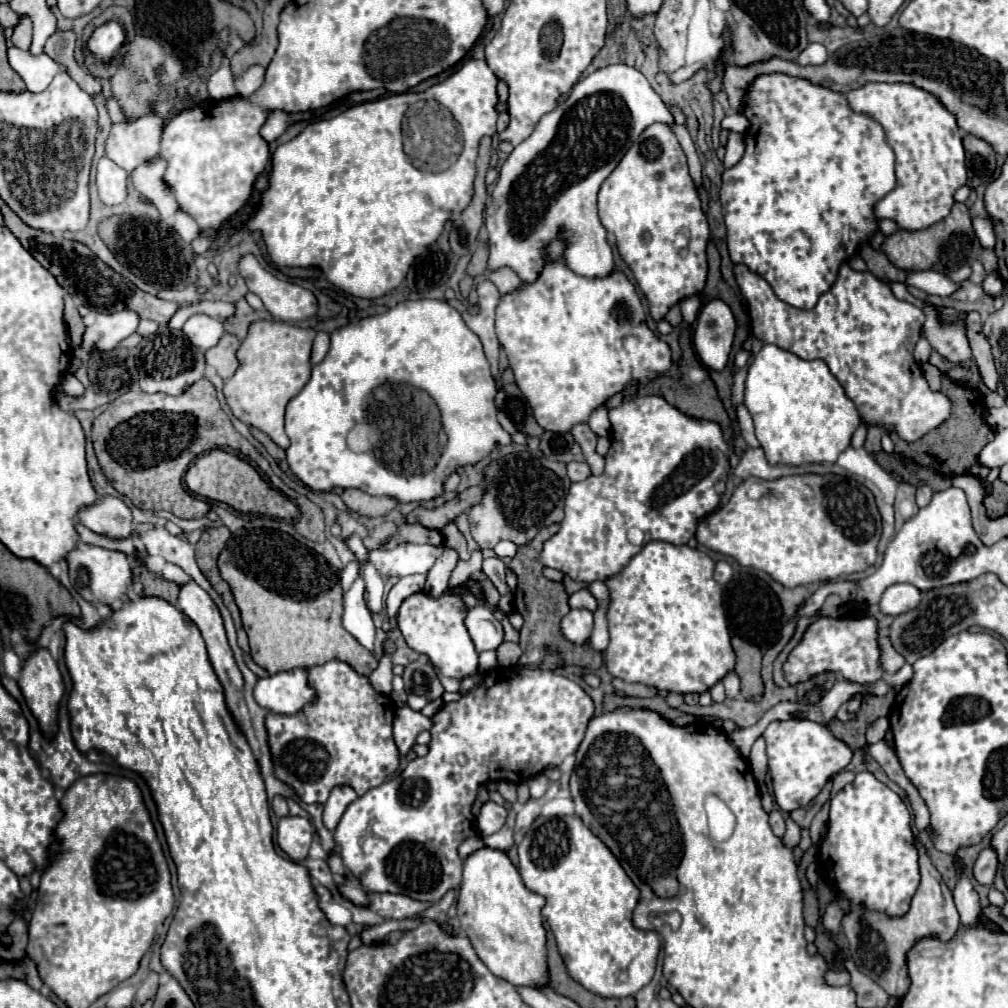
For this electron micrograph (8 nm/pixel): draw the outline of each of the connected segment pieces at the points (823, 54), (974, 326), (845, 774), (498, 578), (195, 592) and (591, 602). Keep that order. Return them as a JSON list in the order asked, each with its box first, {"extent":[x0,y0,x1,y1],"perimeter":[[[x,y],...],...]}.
[{"extent":[799,44,827,66],"perimeter":[[[809,44],[809,48],[805,48],[799,56],[799,64],[801,66],[821,66],[827,62],[827,50],[821,44]]]},{"extent":[965,312,999,390],"perimeter":[[[969,312],[965,316],[967,320],[967,336],[971,340],[971,350],[973,350],[973,360],[977,362],[979,366],[979,372],[983,376],[983,382],[987,388],[995,390],[997,388],[997,380],[999,380],[999,374],[995,370],[995,364],[993,364],[993,356],[991,356],[991,346],[981,330],[981,318],[977,312]]]},{"extent":[831,770,855,796],"perimeter":[[[843,770],[843,772],[839,772],[839,774],[833,778],[831,796],[835,796],[835,792],[839,792],[839,790],[841,790],[845,784],[849,784],[853,778],[855,778],[855,774],[853,774],[853,772],[849,772],[849,770]]]},{"extent":[483,558,509,594],"perimeter":[[[487,558],[483,560],[483,572],[491,578],[499,594],[509,594],[509,588],[505,584],[505,564],[501,558]]]},{"extent":[177,580,243,718],"perimeter":[[[189,580],[187,584],[181,584],[179,588],[179,598],[177,598],[177,606],[197,624],[197,628],[201,630],[201,636],[207,644],[207,652],[209,652],[209,660],[225,688],[225,702],[231,710],[231,714],[237,718],[237,698],[235,698],[235,690],[237,688],[243,688],[243,676],[239,676],[239,668],[233,660],[233,652],[227,644],[227,636],[225,636],[225,628],[223,628],[223,620],[221,620],[221,614],[215,606],[215,602],[209,598],[209,594],[195,582],[195,580]]]},{"extent":[569,588,597,612],"perimeter":[[[583,588],[583,590],[575,592],[575,594],[569,598],[569,606],[571,606],[571,608],[587,608],[587,610],[595,612],[595,610],[597,610],[597,600],[595,600],[595,596],[593,596],[587,588]]]}]

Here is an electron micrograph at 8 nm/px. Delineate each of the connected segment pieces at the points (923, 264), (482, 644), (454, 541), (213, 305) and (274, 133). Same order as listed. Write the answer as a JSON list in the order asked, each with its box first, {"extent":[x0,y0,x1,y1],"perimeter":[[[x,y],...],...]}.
[{"extent":[881,204,975,272],"perimeter":[[[955,204],[951,208],[951,214],[941,220],[939,224],[933,224],[931,228],[925,230],[897,230],[895,234],[887,236],[885,242],[881,244],[881,250],[885,252],[885,256],[903,270],[937,270],[937,272],[951,272],[957,270],[959,266],[967,264],[971,246],[975,242],[975,232],[973,232],[973,224],[971,224],[971,216],[969,216],[969,208],[965,204]]]},{"extent":[465,606,503,652],"perimeter":[[[475,606],[465,614],[467,632],[477,648],[477,652],[497,650],[503,642],[503,626],[487,606]]]},{"extent":[441,522,469,560],"perimeter":[[[449,522],[449,524],[447,524],[447,526],[445,526],[441,532],[445,534],[445,546],[447,546],[447,548],[457,550],[459,558],[467,560],[467,558],[469,558],[469,550],[467,550],[465,536],[459,532],[459,528],[457,528],[453,522]]]},{"extent":[183,301,236,321],"perimeter":[[[206,301],[187,306],[184,308],[183,314],[185,314],[186,321],[196,313],[204,313],[218,320],[224,320],[225,318],[233,316],[235,311],[236,307],[232,303]]]},{"extent":[261,110,287,138],"perimeter":[[[275,110],[269,114],[265,126],[261,128],[263,138],[279,138],[287,130],[287,114],[281,110]]]}]

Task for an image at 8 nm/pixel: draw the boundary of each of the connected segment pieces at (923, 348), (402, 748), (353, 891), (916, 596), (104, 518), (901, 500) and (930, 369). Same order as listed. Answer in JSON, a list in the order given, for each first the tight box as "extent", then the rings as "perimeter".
[{"extent":[914,336,932,364],"perimeter":[[[921,336],[918,343],[914,348],[914,358],[917,362],[923,364],[928,362],[929,356],[932,352],[932,348],[924,336]]]},{"extent":[393,706,433,758],"perimeter":[[[409,706],[397,710],[397,716],[393,720],[393,738],[399,748],[399,756],[405,758],[409,750],[413,748],[417,734],[423,730],[431,730],[431,726],[433,726],[431,718],[423,716],[421,712],[411,710]]]},{"extent":[339,878,367,906],"perimeter":[[[347,878],[341,886],[339,886],[341,894],[351,900],[357,906],[367,906],[367,892],[361,888],[361,884],[355,878]]]},{"extent":[879,584,921,616],"perimeter":[[[891,584],[879,600],[879,610],[883,614],[897,616],[897,614],[913,610],[915,604],[919,604],[919,600],[921,600],[921,592],[915,586],[911,586],[911,584]]]},{"extent":[77,496,133,538],"perimeter":[[[99,496],[93,504],[83,506],[77,512],[77,520],[89,530],[107,534],[111,538],[131,536],[133,532],[131,510],[125,506],[123,500],[115,496]]]},{"extent":[895,484,919,530],"perimeter":[[[901,484],[897,488],[897,500],[895,500],[895,528],[899,530],[905,520],[915,516],[917,510],[919,508],[915,504],[915,486]]]},{"extent":[921,364,941,391],"perimeter":[[[923,364],[921,368],[932,390],[940,391],[941,390],[941,372],[937,370],[935,366],[931,366],[931,364]]]}]

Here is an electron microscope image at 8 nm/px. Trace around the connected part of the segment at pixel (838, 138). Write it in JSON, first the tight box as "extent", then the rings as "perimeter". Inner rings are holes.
{"extent":[721,74,895,310],"perimeter":[[[787,74],[759,76],[759,80],[755,80],[751,84],[751,92],[747,94],[747,108],[743,108],[743,114],[751,122],[751,128],[745,134],[747,150],[745,150],[745,156],[741,158],[741,162],[735,164],[735,168],[729,168],[723,172],[723,184],[721,184],[721,206],[731,260],[735,264],[749,266],[753,272],[759,272],[759,276],[763,276],[771,284],[771,288],[775,288],[775,294],[783,302],[787,302],[795,308],[811,310],[817,304],[819,296],[823,292],[827,292],[827,288],[831,288],[831,284],[835,282],[839,264],[853,258],[855,252],[859,250],[859,244],[869,240],[875,234],[877,218],[873,214],[873,206],[877,200],[881,200],[887,192],[891,192],[895,188],[895,154],[885,140],[883,128],[873,118],[853,112],[843,94],[827,92],[827,88],[815,88],[809,80],[799,80],[799,78],[793,78]]]}

